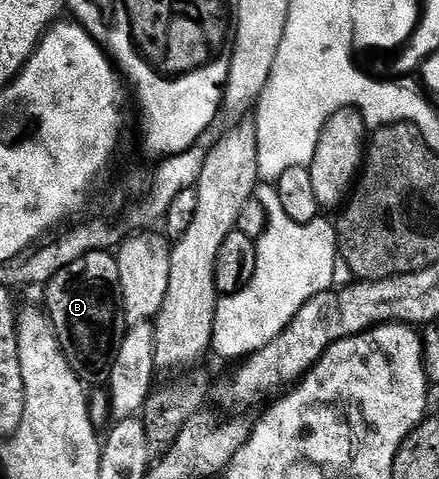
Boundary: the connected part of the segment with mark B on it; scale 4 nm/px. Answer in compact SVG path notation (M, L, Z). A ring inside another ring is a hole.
M111 252L84 254L76 263L71 263L54 275L46 285L48 291L47 316L73 369L84 373L96 373L107 366L114 349L112 328L118 323L118 301L114 296L113 274L116 259ZM84 372L84 373L83 373Z

